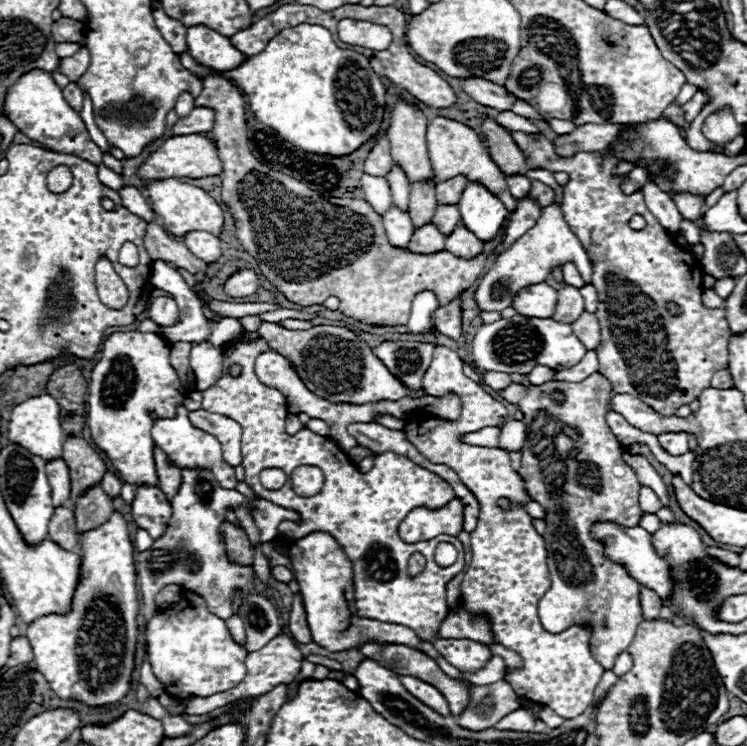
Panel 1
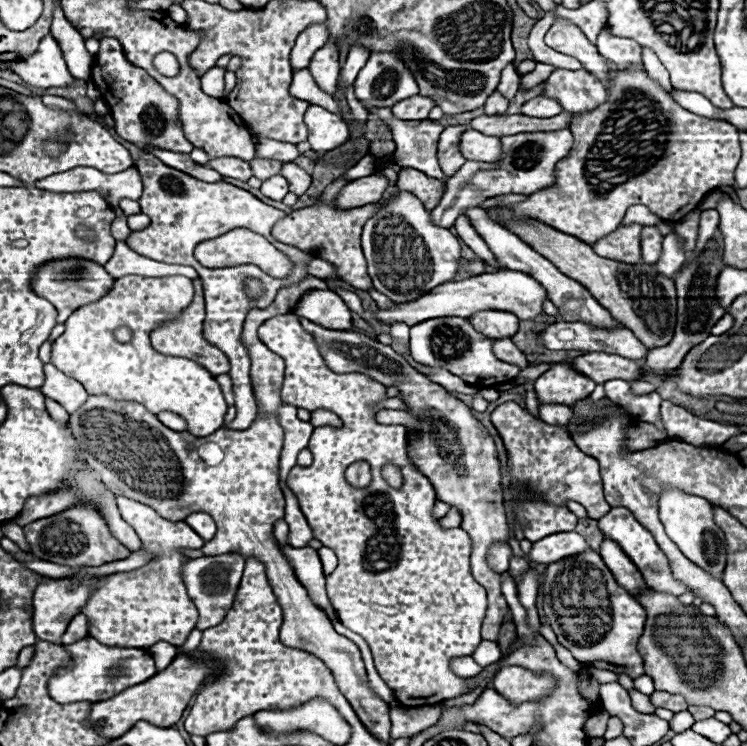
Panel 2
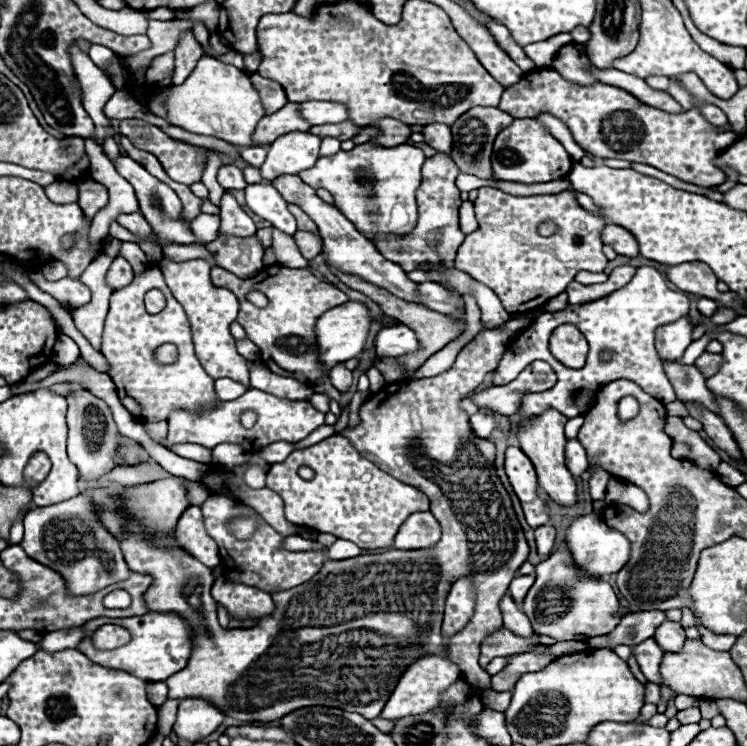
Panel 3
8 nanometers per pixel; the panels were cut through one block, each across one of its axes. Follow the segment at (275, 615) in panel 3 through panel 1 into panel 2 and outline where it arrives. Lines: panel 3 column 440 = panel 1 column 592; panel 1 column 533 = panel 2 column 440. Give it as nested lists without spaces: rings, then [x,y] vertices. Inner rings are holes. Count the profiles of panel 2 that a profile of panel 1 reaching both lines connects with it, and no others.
[[[302,318],[302,326],[308,328],[308,332],[312,332],[316,336],[316,340],[320,340],[320,352],[324,352],[324,360],[328,364],[328,368],[332,368],[334,372],[368,372],[368,376],[372,376],[374,380],[380,380],[380,384],[388,386],[396,386],[400,390],[400,398],[408,404],[408,412],[412,412],[414,416],[420,416],[420,420],[424,422],[420,430],[408,430],[408,432],[418,432],[418,440],[408,438],[408,454],[414,462],[414,466],[432,480],[438,500],[444,500],[446,504],[454,506],[460,510],[462,514],[462,525],[460,528],[465,530],[472,540],[471,553],[471,571],[475,580],[480,583],[487,592],[488,608],[486,616],[481,626],[481,637],[483,640],[496,642],[498,640],[498,632],[502,626],[502,616],[506,610],[506,600],[500,592],[500,574],[494,572],[487,563],[488,546],[504,540],[508,542],[510,538],[510,530],[508,530],[508,520],[506,520],[506,510],[504,510],[504,492],[500,486],[500,460],[496,456],[496,446],[492,442],[492,438],[488,436],[488,432],[484,430],[484,426],[472,416],[472,410],[458,398],[454,398],[450,392],[446,392],[440,384],[428,380],[428,376],[416,372],[398,352],[394,352],[390,346],[384,346],[360,332],[354,330],[328,330],[322,328],[310,320]]]

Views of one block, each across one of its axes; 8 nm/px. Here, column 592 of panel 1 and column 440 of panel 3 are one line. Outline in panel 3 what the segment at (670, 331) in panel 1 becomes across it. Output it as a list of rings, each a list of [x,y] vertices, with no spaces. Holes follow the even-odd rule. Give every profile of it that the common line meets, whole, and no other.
[[[436,154],[432,158],[426,158],[424,166],[422,166],[422,184],[416,190],[416,204],[418,204],[416,228],[412,232],[408,232],[408,236],[368,236],[368,234],[364,234],[368,240],[372,240],[376,244],[376,248],[382,252],[384,258],[398,264],[406,272],[424,270],[430,276],[430,280],[434,280],[436,284],[440,284],[444,288],[448,288],[448,286],[444,284],[442,274],[438,270],[440,270],[440,266],[456,268],[454,266],[456,250],[464,242],[464,234],[460,232],[460,226],[458,226],[458,208],[460,208],[462,200],[460,200],[460,190],[454,184],[456,176],[458,176],[458,168],[450,160],[448,154]]]

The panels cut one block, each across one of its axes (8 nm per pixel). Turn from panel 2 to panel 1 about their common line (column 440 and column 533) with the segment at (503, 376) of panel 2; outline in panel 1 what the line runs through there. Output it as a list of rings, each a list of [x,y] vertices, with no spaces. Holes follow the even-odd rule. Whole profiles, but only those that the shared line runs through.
[[[526,316],[502,318],[492,324],[482,324],[472,340],[472,358],[478,370],[528,374],[534,366],[548,366],[552,370],[564,370],[576,366],[586,354],[586,346],[574,336],[570,324],[554,320],[538,320]]]

